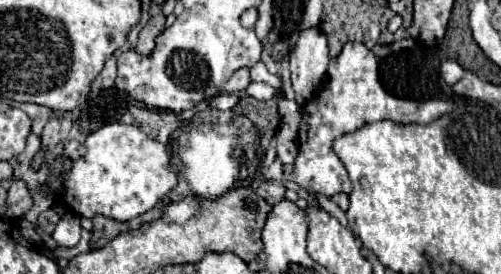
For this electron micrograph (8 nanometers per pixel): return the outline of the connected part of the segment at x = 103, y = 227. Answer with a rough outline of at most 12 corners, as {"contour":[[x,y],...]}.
{"contour":[[166,202],[148,214],[116,222],[102,214],[92,218],[90,248],[106,246],[112,236],[160,218]]}

